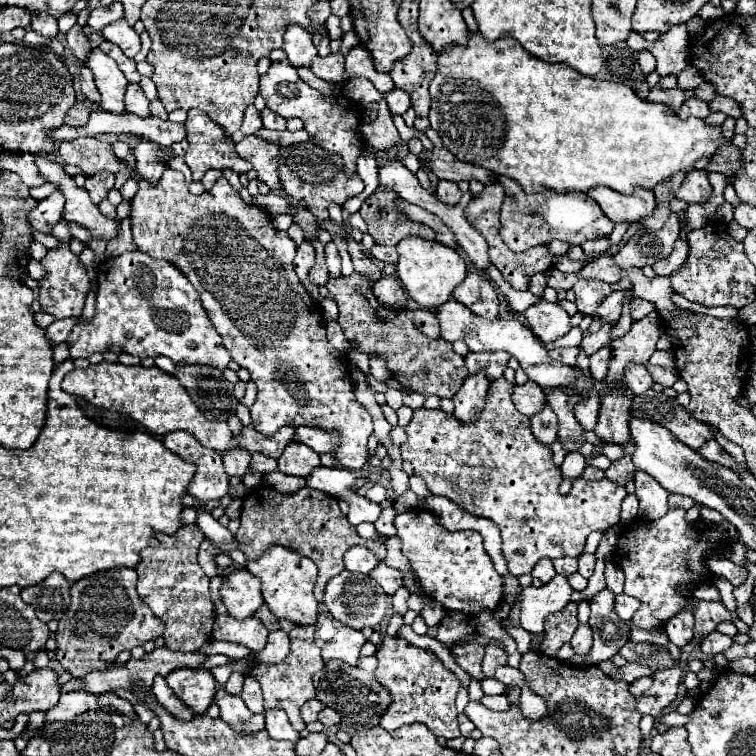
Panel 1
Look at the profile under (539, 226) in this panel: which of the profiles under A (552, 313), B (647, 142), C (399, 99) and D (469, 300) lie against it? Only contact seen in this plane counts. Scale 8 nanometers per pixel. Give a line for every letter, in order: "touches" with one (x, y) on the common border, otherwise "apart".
A: apart
B: touches (541, 190)
C: apart
D: apart

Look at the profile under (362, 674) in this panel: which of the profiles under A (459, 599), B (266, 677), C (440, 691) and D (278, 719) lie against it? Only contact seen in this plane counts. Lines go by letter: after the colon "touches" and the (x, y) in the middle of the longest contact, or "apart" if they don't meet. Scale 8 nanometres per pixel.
A: apart
B: touches (312, 679)
C: touches (384, 686)
D: apart

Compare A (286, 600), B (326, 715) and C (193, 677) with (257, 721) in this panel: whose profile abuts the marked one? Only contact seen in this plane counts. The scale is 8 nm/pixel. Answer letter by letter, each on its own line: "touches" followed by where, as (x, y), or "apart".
A: apart
B: apart
C: touches (215, 693)

